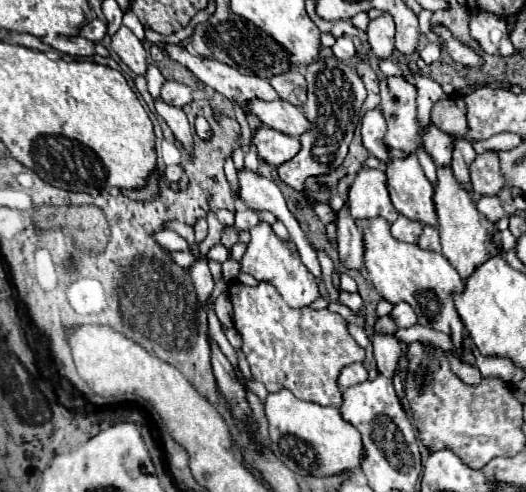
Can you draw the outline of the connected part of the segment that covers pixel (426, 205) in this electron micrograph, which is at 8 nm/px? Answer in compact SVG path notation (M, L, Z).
M410 153L406 159L392 159L386 165L388 191L394 207L408 219L438 227L434 211L434 187L426 179L418 159Z

